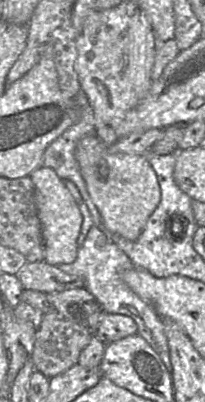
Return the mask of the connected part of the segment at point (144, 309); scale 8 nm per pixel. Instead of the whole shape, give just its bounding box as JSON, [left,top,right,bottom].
[57,225,171,374]

